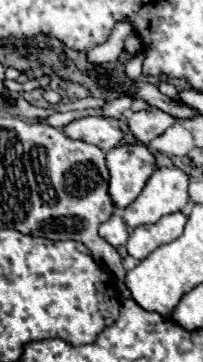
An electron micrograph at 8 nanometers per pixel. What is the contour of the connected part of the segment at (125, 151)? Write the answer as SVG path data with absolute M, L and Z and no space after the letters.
M142 143L132 147L120 145L106 153L106 165L110 171L108 193L116 209L128 207L136 195L144 189L148 175L152 175L156 161L150 149Z

